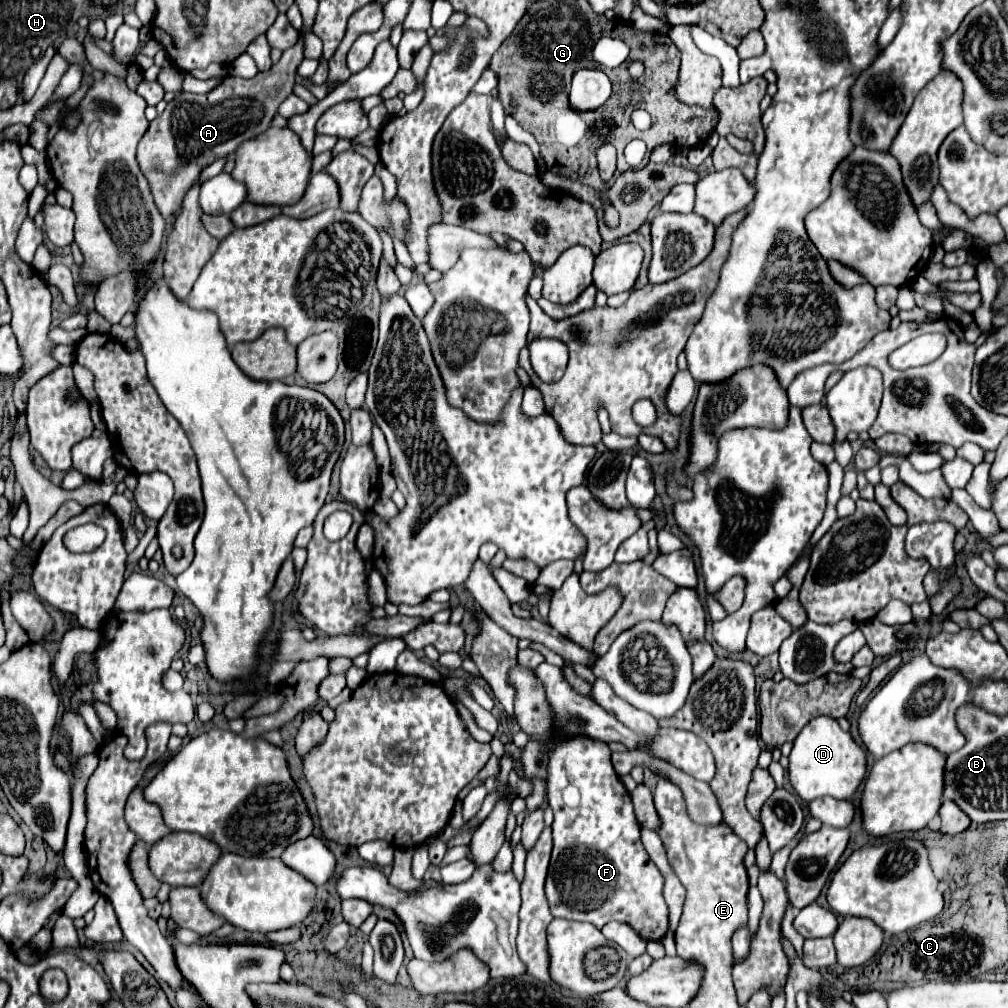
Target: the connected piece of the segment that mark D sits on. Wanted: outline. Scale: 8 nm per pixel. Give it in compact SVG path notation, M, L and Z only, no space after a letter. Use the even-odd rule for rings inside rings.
M818 716L816 720L810 720L808 726L804 726L804 730L794 740L788 764L788 778L792 788L804 802L810 802L820 796L850 800L856 788L860 786L864 774L866 774L864 750L830 716Z

